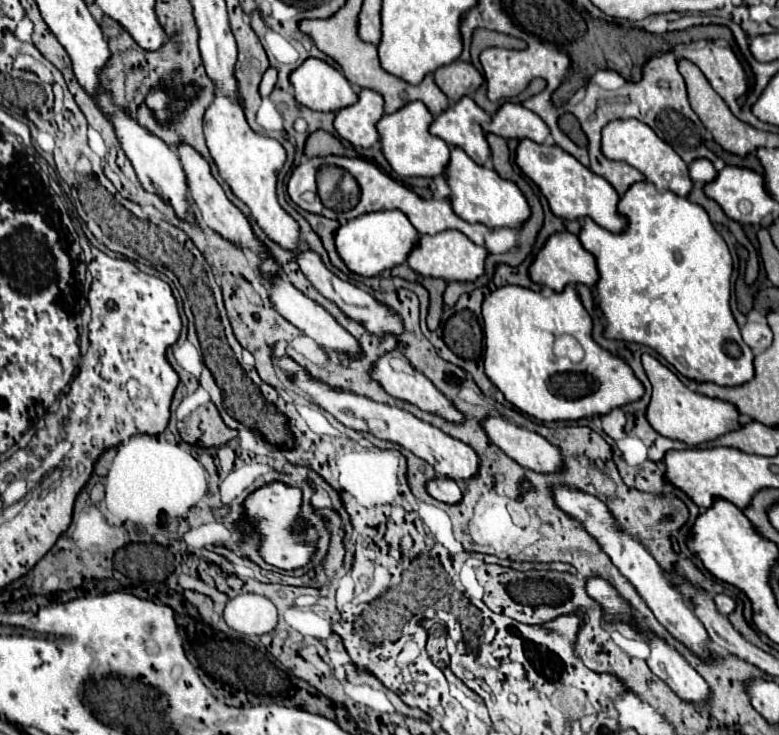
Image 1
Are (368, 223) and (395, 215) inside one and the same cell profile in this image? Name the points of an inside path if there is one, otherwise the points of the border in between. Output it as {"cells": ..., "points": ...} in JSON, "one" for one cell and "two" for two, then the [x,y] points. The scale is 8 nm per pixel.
{"cells":"one","points":[[381,223]]}

